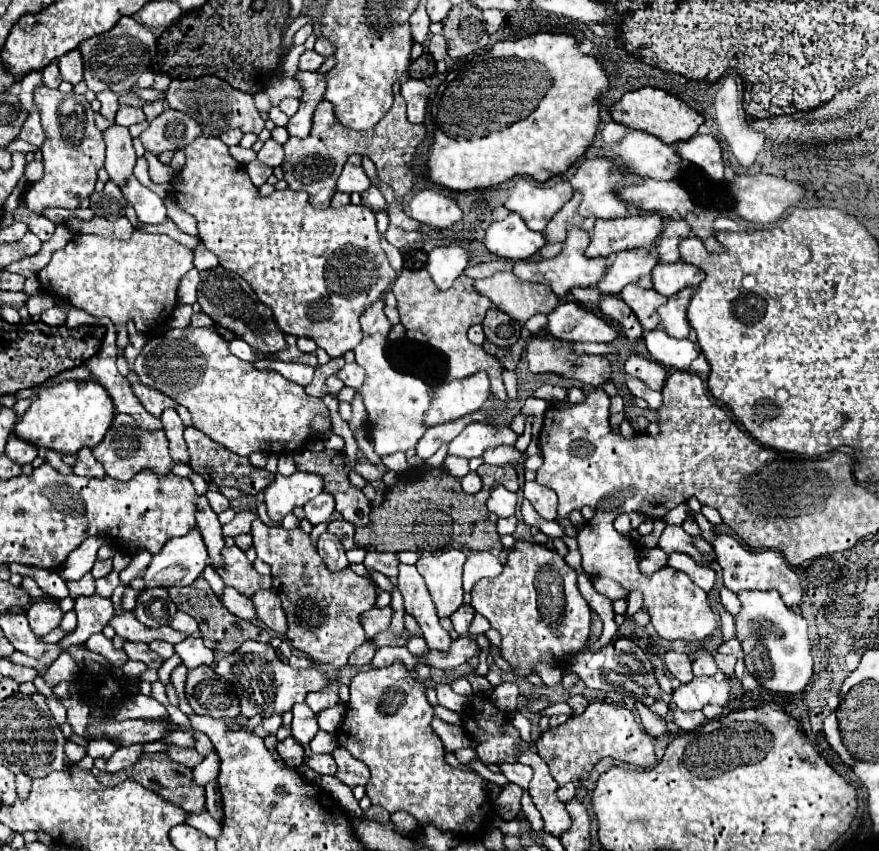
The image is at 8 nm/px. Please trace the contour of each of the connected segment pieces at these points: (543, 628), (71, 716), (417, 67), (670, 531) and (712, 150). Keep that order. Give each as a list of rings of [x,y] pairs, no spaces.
[[[516,541],[508,553],[504,571],[494,579],[478,581],[476,589],[472,591],[472,607],[482,613],[492,629],[498,629],[502,635],[502,657],[516,669],[516,675],[530,675],[534,673],[534,663],[544,661],[556,665],[558,661],[568,659],[582,651],[588,641],[590,633],[590,609],[586,599],[578,591],[576,571],[566,565],[564,557],[556,551],[528,541]]]
[[[58,699],[68,709],[68,723],[72,725],[74,733],[80,737],[87,737],[87,723],[90,715],[89,706],[80,699]]]
[[[424,53],[414,63],[410,63],[410,71],[408,71],[408,75],[414,79],[426,79],[432,77],[434,73],[436,73],[436,61],[430,53]]]
[[[668,525],[660,537],[660,543],[658,547],[664,551],[664,553],[686,553],[690,555],[698,565],[702,567],[710,567],[712,561],[716,561],[716,553],[710,553],[710,555],[704,555],[700,553],[696,547],[694,547],[694,541],[692,537],[680,527],[680,525]]]
[[[694,135],[694,139],[676,143],[676,151],[680,157],[684,157],[688,163],[698,165],[708,173],[712,179],[722,181],[724,179],[724,159],[720,143],[712,135]]]

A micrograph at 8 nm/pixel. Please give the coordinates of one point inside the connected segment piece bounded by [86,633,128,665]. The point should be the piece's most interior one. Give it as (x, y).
(98, 643)

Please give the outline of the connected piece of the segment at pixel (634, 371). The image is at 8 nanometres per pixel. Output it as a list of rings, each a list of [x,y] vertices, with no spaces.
[[[630,355],[626,359],[626,373],[644,381],[650,389],[654,391],[660,391],[664,387],[664,381],[666,381],[666,369],[656,363],[656,361],[648,361],[646,357],[640,357],[640,355]]]

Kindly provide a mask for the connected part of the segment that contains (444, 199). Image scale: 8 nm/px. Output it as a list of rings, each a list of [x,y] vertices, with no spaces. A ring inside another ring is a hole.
[[[424,189],[416,193],[408,205],[408,213],[422,225],[440,229],[450,227],[462,219],[462,209],[458,207],[458,203],[436,189]]]

